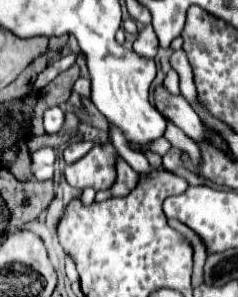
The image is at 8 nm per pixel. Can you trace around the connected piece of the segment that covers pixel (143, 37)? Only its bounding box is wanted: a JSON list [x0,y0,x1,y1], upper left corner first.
[133,26,159,58]

